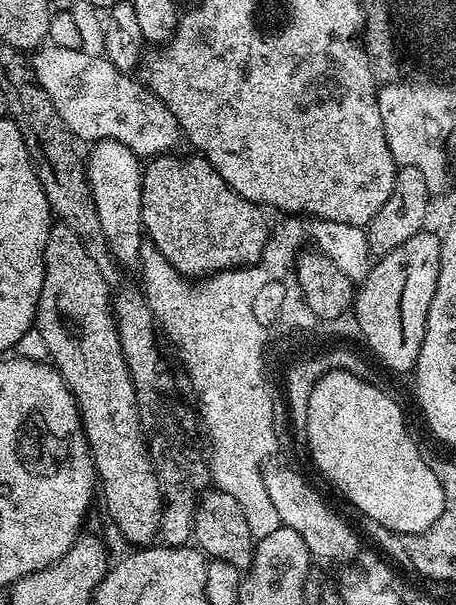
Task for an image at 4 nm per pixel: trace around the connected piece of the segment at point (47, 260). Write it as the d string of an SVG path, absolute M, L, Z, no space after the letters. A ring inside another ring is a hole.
M53 224L44 252L43 285L34 323L51 355L51 362L62 374L68 389L75 395L83 419L84 433L91 447L102 497L104 493L106 509L111 519L126 537L154 537L159 532L164 511L161 481L141 429L137 393L122 354L109 280L100 277L99 269L92 265L91 257L84 253L83 246L79 243L76 237L72 237L72 233L68 233L68 229L60 229L59 225Z

